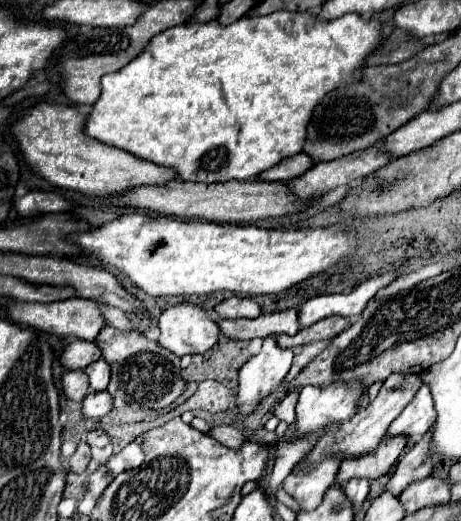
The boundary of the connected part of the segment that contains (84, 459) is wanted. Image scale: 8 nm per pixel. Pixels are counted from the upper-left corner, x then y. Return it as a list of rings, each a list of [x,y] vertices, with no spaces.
[[[81,442],[79,448],[77,448],[77,452],[71,456],[71,462],[69,462],[69,464],[71,464],[71,470],[73,470],[75,474],[85,472],[89,460],[91,460],[91,448],[89,448],[85,442]]]

